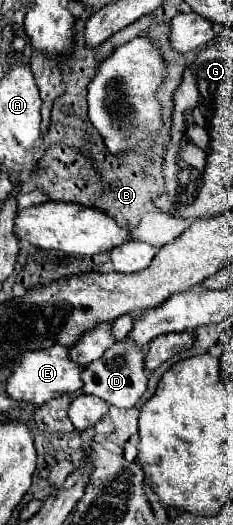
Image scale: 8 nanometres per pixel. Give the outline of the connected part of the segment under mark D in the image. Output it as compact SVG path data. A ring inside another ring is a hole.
M119 341L109 351L105 351L103 357L99 357L95 363L89 363L83 371L83 393L95 395L103 399L109 405L115 405L119 409L131 409L141 399L141 395L147 389L147 373L143 367L143 355L145 351L135 351L135 347L127 347L127 343Z

